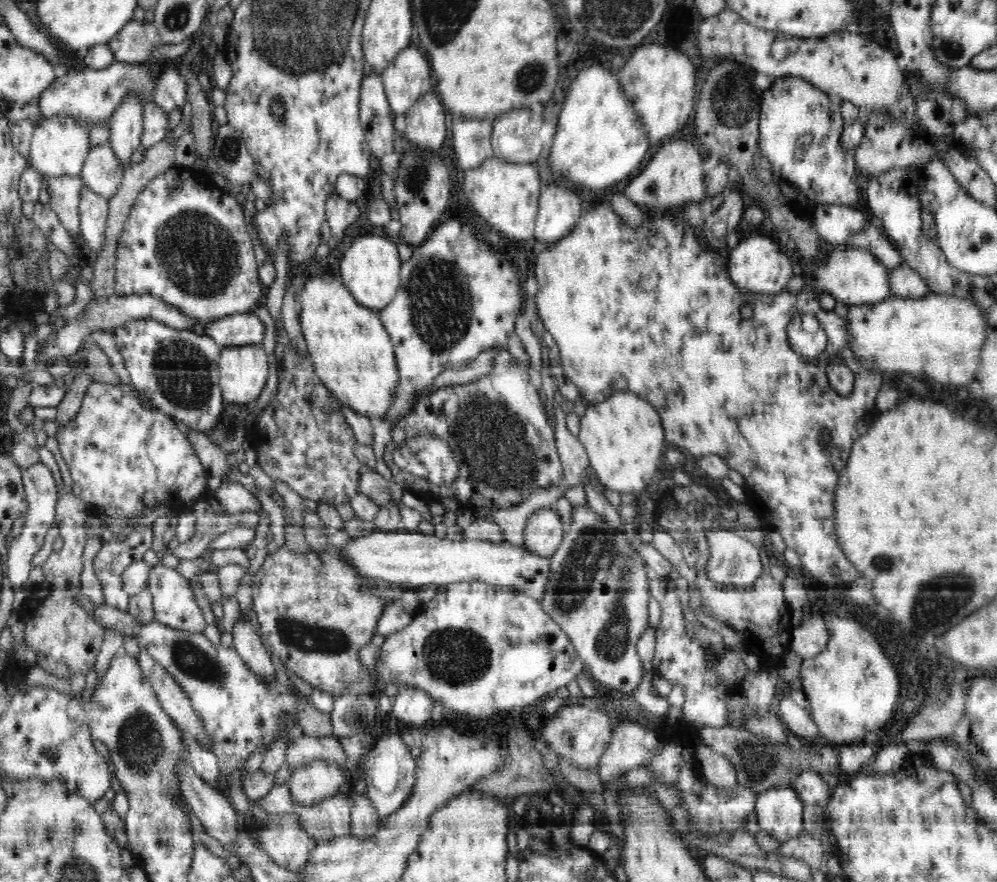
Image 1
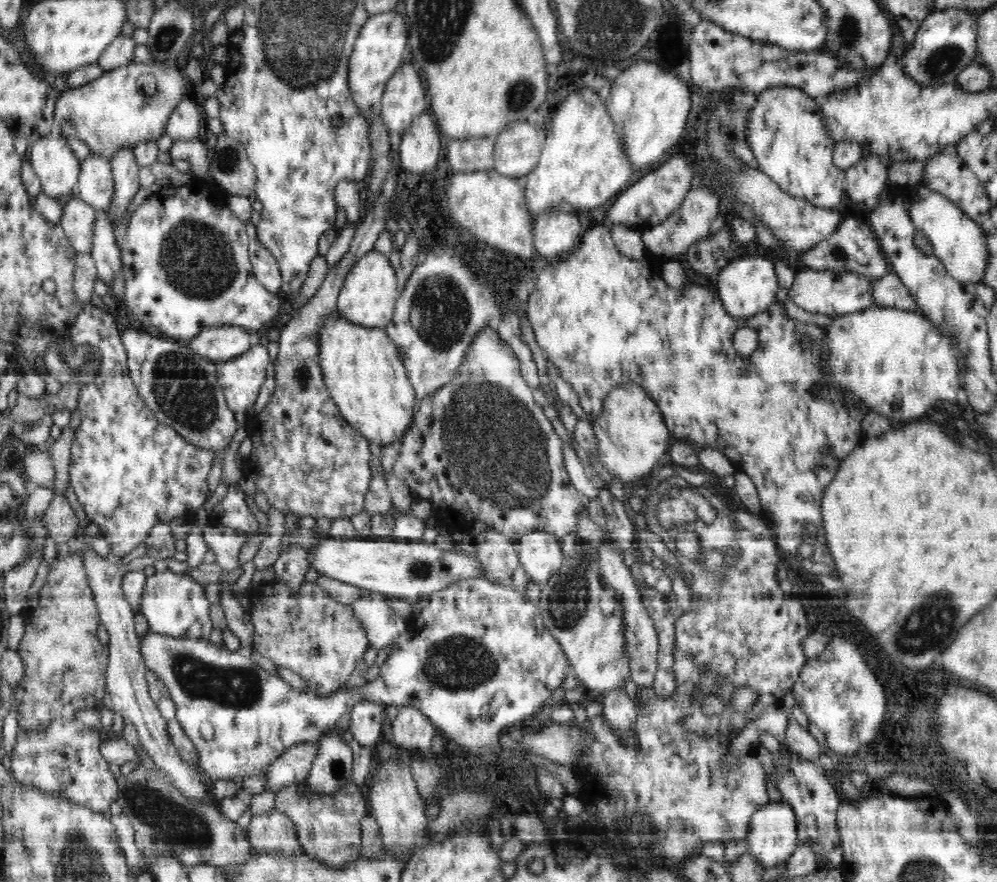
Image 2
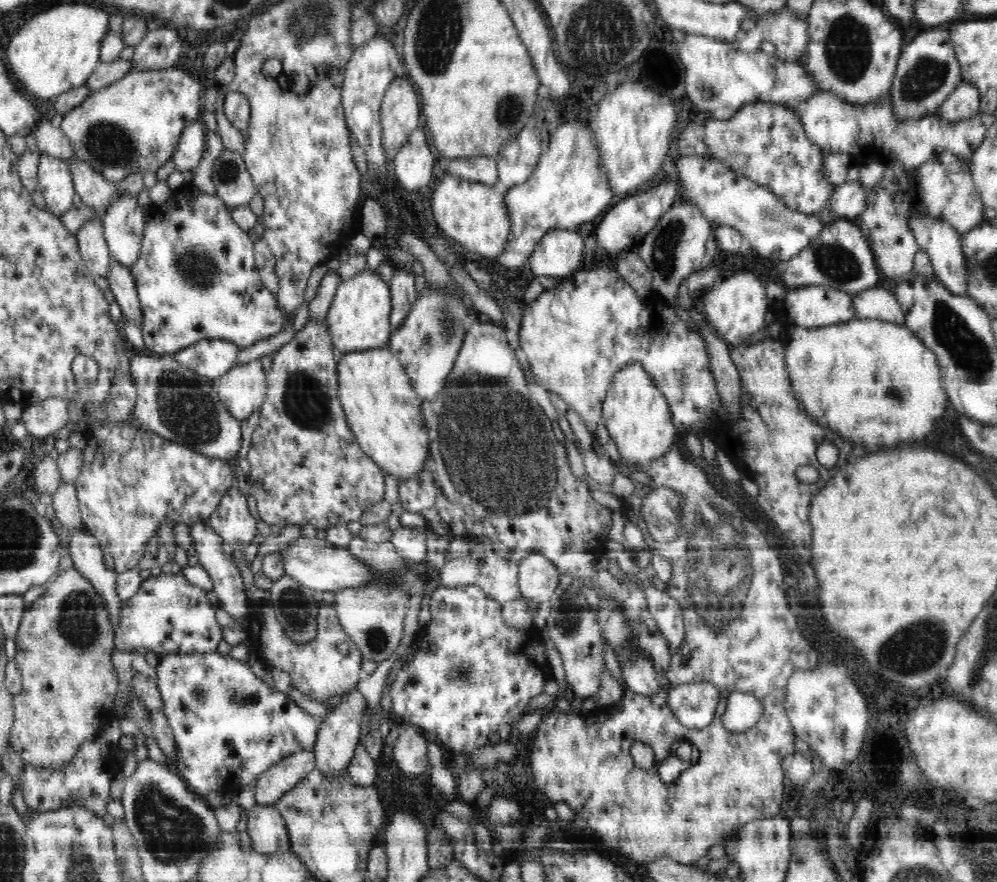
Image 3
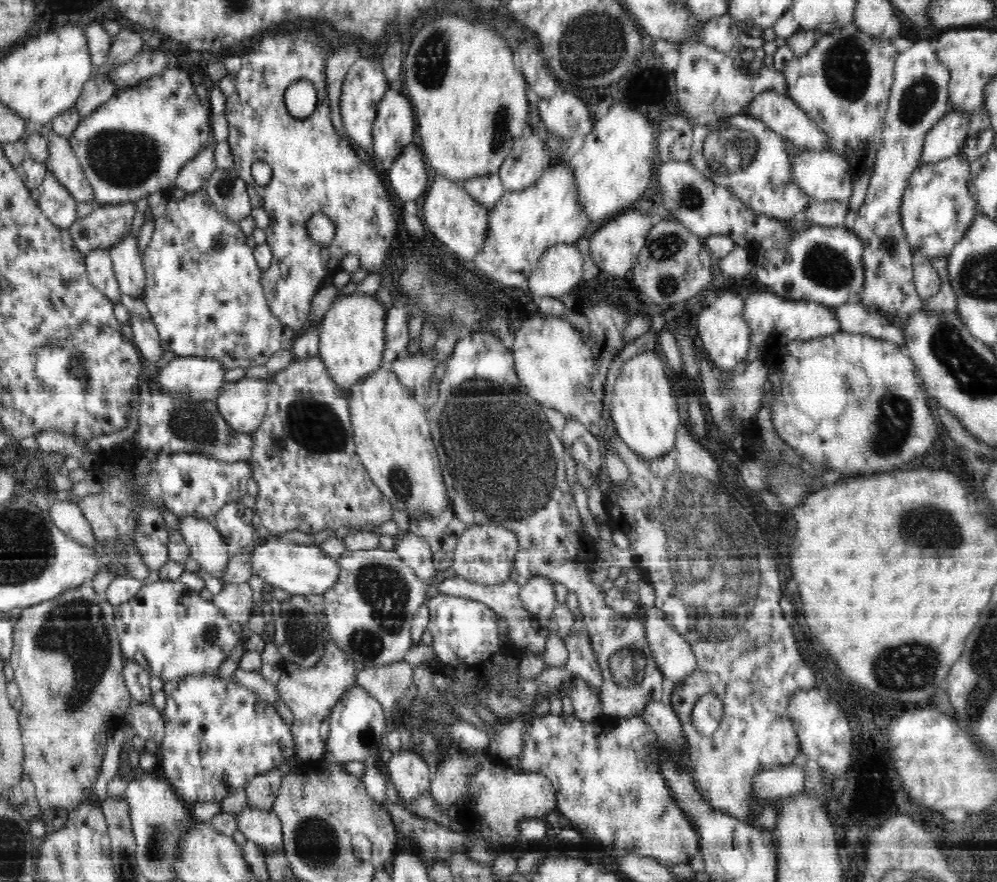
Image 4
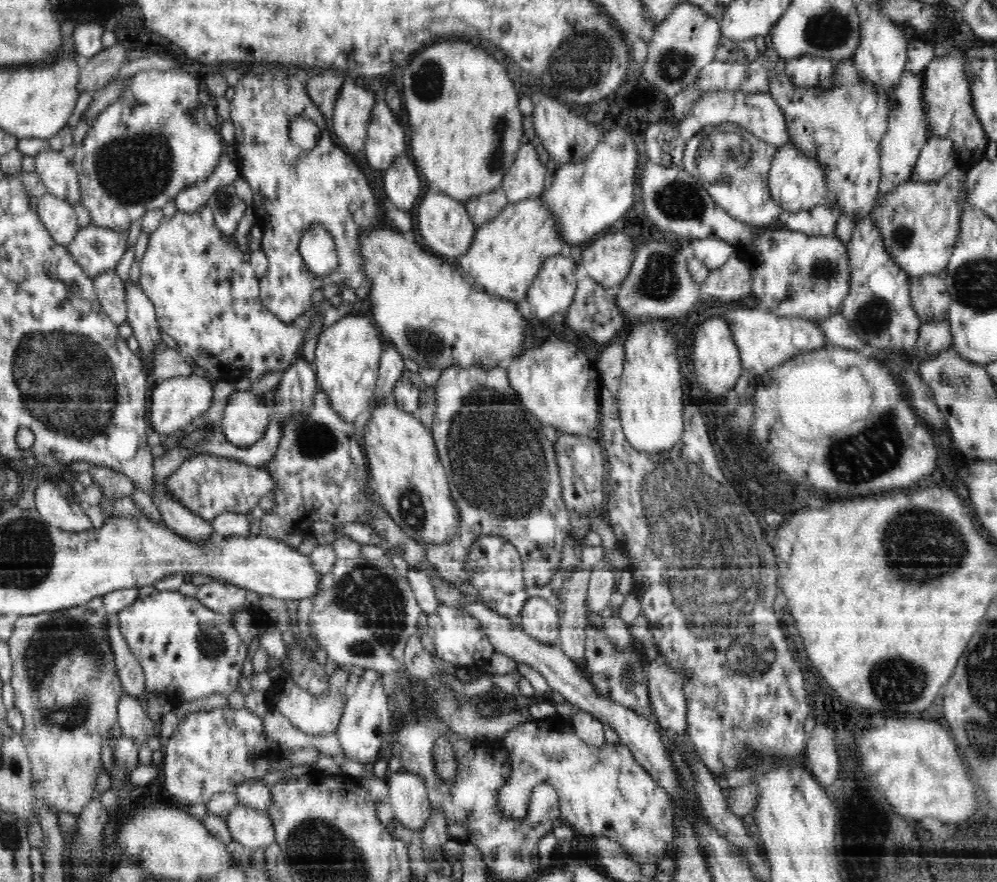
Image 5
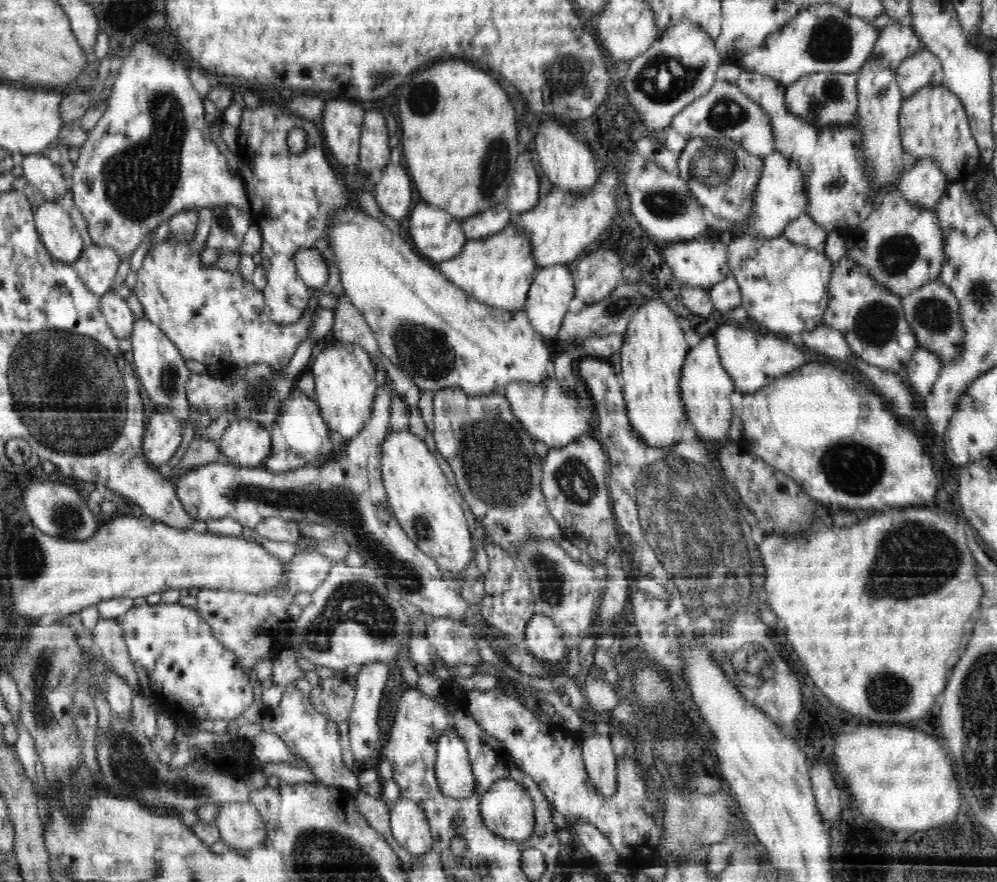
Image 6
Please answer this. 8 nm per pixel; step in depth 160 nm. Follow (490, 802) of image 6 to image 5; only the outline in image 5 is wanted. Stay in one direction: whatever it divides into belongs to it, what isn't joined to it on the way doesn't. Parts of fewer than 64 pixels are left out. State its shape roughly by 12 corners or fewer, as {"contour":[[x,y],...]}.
{"contour":[[508,729],[495,808],[557,792],[576,832],[640,864],[676,860],[673,806],[620,741]]}

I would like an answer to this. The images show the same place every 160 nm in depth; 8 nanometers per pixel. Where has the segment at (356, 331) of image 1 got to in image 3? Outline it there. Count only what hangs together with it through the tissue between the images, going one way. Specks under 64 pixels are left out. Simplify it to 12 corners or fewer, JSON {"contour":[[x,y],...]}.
{"contour":[[389,347],[339,355],[337,395],[381,470],[420,480],[423,401]]}

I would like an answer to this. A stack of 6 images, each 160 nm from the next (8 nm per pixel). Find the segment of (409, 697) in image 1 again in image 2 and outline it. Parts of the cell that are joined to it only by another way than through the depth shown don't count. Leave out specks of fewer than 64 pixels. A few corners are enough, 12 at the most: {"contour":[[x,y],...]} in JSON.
{"contour":[[400,707],[393,741],[412,756],[431,757],[438,733],[416,707]]}

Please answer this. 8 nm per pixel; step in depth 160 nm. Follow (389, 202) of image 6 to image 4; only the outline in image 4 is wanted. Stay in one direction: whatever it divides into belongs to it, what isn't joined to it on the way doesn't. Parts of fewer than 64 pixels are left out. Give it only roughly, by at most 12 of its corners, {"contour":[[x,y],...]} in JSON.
{"contour":[[416,141],[389,170],[400,200],[428,188],[428,170]]}

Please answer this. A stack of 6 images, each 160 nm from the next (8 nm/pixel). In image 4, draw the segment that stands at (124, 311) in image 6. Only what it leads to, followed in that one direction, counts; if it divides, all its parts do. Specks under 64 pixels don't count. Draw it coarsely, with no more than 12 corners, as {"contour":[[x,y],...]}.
{"contour":[[90,249],[85,265],[90,282],[112,304],[120,302],[109,252]]}

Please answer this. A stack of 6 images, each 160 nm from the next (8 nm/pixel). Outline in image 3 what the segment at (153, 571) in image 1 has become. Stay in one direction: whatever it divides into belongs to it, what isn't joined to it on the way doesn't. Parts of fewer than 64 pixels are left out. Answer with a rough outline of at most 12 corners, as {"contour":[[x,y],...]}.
{"contour":[[154,572],[122,602],[114,648],[214,652],[211,593]]}

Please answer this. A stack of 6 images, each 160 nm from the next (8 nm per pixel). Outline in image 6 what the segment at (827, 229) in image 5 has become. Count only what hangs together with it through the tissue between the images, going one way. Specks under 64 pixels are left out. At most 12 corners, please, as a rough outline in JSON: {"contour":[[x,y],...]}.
{"contour":[[805,213],[783,236],[795,246],[823,253],[827,235]]}

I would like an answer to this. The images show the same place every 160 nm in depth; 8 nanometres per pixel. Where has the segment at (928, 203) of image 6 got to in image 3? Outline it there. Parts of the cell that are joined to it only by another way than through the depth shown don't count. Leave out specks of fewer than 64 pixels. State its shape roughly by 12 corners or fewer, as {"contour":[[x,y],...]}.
{"contour":[[963,80],[938,115],[959,123],[980,111],[978,87]]}

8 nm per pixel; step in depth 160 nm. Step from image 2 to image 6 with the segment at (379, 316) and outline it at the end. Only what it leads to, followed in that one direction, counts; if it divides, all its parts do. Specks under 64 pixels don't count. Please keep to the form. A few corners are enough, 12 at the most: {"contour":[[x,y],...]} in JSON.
{"contour":[[329,339],[313,356],[315,403],[350,442],[379,387],[372,356]]}

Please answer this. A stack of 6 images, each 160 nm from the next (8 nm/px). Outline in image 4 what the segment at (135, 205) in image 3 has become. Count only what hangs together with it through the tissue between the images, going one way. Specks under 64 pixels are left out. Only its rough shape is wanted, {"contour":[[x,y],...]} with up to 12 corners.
{"contour":[[126,233],[109,250],[121,292],[143,300],[146,271]]}

